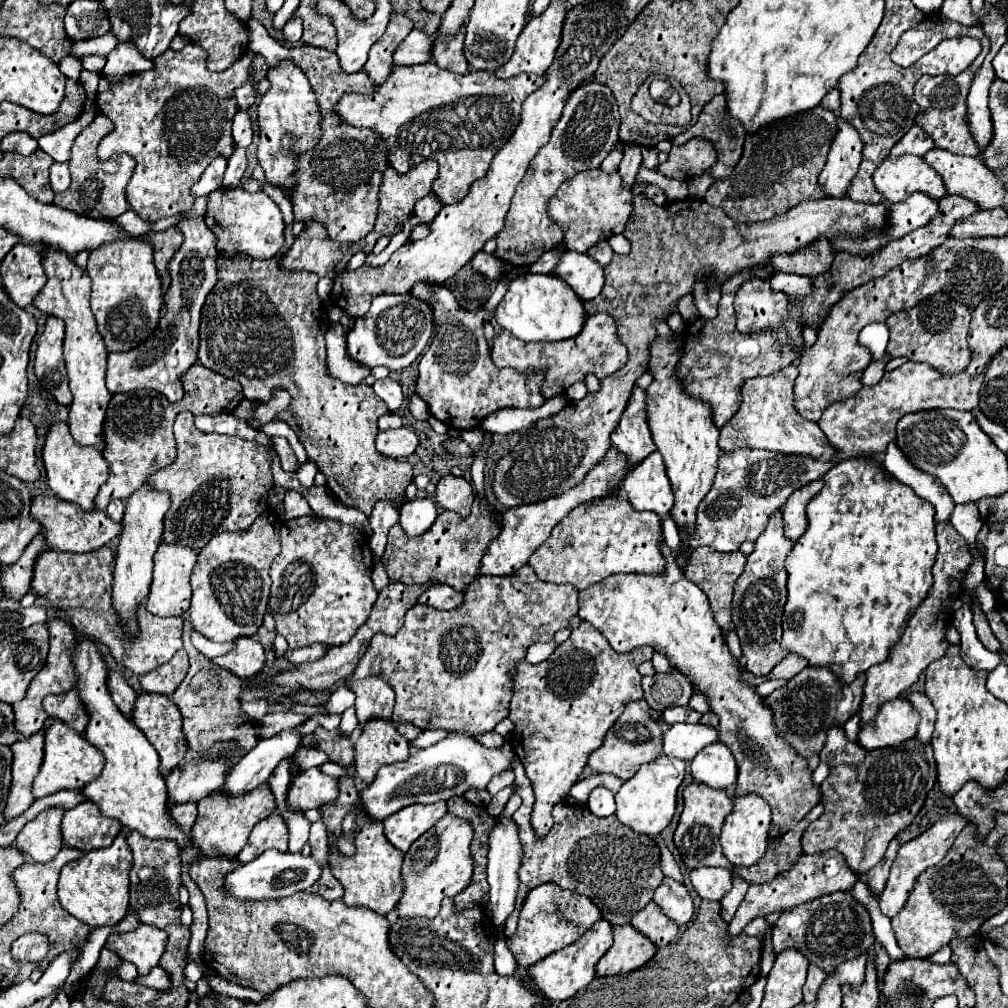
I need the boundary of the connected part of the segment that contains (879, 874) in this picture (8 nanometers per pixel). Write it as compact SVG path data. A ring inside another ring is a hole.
M892 840L892 842L888 844L888 850L886 850L884 860L878 862L878 866L870 868L868 874L866 874L866 878L864 878L864 882L866 882L868 888L870 888L870 892L874 892L876 896L878 896L878 894L884 890L884 886L886 886L886 878L888 878L888 872L890 872L890 866L892 866L894 858L896 858L898 848L900 848L898 840Z

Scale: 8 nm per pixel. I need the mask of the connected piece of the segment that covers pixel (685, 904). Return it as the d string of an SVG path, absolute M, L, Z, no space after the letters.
M664 878L660 888L654 892L654 902L678 926L686 926L694 916L694 904L692 904L692 898L690 898L686 886L674 882L672 878Z

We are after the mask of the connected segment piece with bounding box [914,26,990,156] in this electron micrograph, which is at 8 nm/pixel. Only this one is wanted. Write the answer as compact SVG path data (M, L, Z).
M962 28L960 34L966 36L976 36L978 40L982 40L982 52L980 56L968 66L968 70L964 74L958 74L954 78L943 78L945 76L923 75L916 86L914 86L914 100L920 106L920 114L916 116L916 124L920 124L926 134L934 140L936 148L944 148L948 152L954 154L964 154L964 156L978 156L978 144L974 142L974 138L970 138L970 130L966 126L966 96L970 90L970 82L974 80L974 70L978 70L978 66L982 66L986 54L990 52L990 40L986 38L982 28Z

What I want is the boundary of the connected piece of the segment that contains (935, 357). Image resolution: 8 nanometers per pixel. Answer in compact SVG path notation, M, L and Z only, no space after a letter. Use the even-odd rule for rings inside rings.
M938 292L930 300L922 302L922 306L892 314L886 320L886 326L890 330L890 342L886 352L892 356L908 356L914 362L926 362L932 368L942 370L944 374L958 374L966 370L970 362L968 350L970 310L964 304L952 300L954 298L950 298L946 292ZM954 334L960 334L960 338Z

